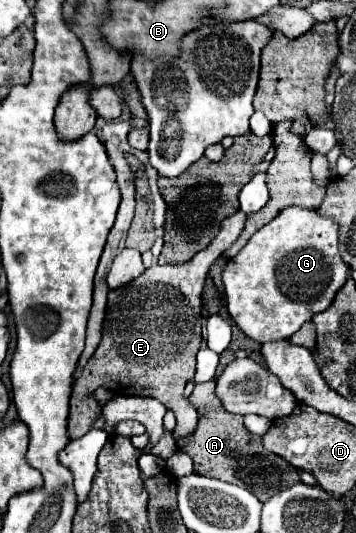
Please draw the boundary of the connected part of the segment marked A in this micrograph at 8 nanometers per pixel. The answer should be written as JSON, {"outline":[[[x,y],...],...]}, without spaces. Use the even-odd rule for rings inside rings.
{"outline":[[[208,381],[208,383],[198,383],[190,395],[190,403],[194,405],[194,409],[198,411],[198,425],[194,429],[192,435],[188,437],[180,437],[176,441],[178,449],[188,453],[194,461],[194,473],[206,475],[206,477],[214,477],[226,483],[236,483],[236,485],[244,485],[250,487],[252,493],[264,503],[266,499],[270,499],[274,493],[278,493],[282,487],[290,487],[294,483],[300,481],[298,469],[292,467],[290,463],[286,463],[282,457],[268,453],[262,445],[262,439],[258,435],[252,435],[246,431],[244,423],[242,423],[242,415],[232,415],[228,413],[220,399],[214,393],[216,383]],[[272,479],[278,479],[276,485],[272,483]]]}

